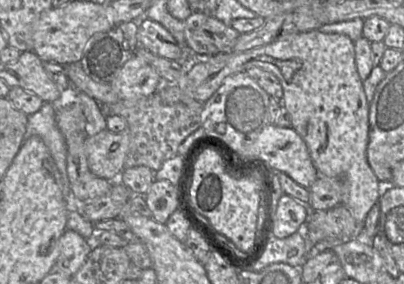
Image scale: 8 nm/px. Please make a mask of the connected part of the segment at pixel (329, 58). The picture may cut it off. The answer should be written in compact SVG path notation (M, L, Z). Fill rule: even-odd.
M316 30L284 34L273 42L240 53L226 53L196 65L188 64L186 75L177 82L162 83L154 96L164 104L175 104L184 100L206 102L230 75L246 72L250 68L261 68L274 74L283 88L283 107L291 117L293 128L305 141L312 162L319 175L337 180L341 185L342 205L358 222L364 222L373 206L378 203L384 189L367 160L369 143L369 101L363 88L355 62L354 42L346 35L323 33Z

